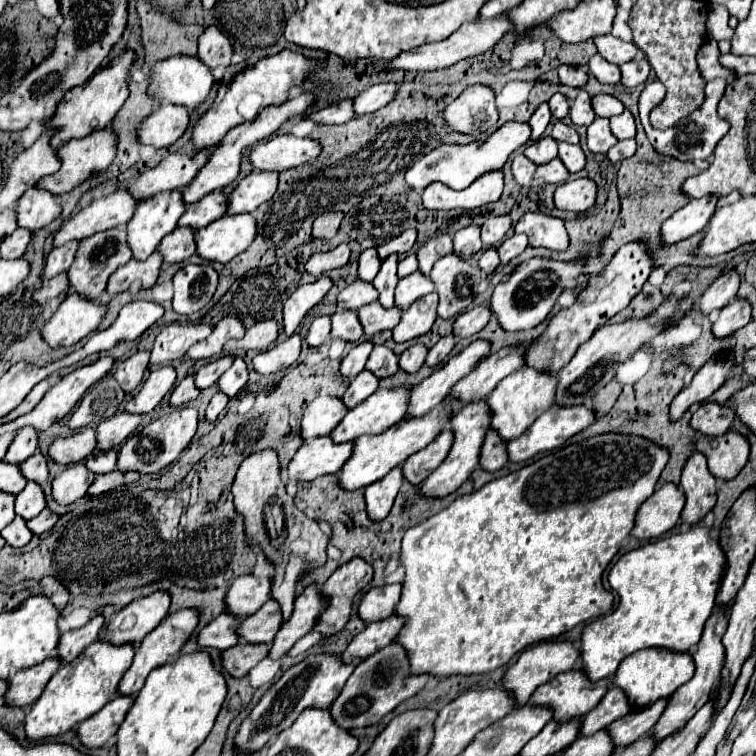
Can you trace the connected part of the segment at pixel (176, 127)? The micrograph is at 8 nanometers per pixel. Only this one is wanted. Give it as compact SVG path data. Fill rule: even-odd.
M161 103L157 111L147 115L137 125L137 141L141 145L151 145L155 149L173 145L189 125L189 115L185 107Z

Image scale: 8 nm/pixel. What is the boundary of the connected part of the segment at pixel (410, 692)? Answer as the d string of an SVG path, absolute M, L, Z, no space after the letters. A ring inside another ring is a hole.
M391 643L355 667L343 691L339 693L339 697L333 701L329 709L331 717L345 731L351 731L355 727L375 725L387 713L391 713L399 703L419 693L427 685L427 681L429 681L429 675L409 677L409 661L407 661L405 649L399 643Z

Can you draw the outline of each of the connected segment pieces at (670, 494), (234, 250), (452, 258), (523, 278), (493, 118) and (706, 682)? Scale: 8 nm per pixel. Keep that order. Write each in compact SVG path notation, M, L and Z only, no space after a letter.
M657 485L655 493L637 509L631 535L639 541L659 539L677 525L683 505L683 493L677 485Z
M251 215L219 217L205 229L195 231L195 253L207 263L229 263L253 243L253 237L255 221Z
M445 255L437 261L429 273L429 279L435 283L439 295L437 317L453 319L461 311L473 305L477 285L483 273L475 263L457 255Z
M583 257L573 261L573 263L563 263L563 261L553 261L553 259L531 259L521 263L513 275L507 277L507 281L501 281L489 301L491 313L497 317L499 327L503 331L525 331L537 327L553 309L557 297L561 291L581 273L583 269Z
M471 85L443 109L441 117L457 133L483 133L499 119L495 95L485 85Z
M715 609L709 617L709 621L705 623L703 629L703 637L693 653L693 663L695 663L695 675L691 681L687 681L685 685L681 685L681 689L677 689L677 693L673 693L673 697L669 697L669 703L663 711L663 715L659 717L659 721L655 723L655 731L651 731L649 735L655 741L663 741L675 733L679 733L685 723L709 701L709 693L713 689L713 685L717 683L717 673L721 671L721 657L725 655L725 647L721 643L723 633L725 633L725 625L727 625L727 609Z

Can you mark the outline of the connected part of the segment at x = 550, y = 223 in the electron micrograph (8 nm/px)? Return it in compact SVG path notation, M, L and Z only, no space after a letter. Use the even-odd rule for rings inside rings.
M525 213L515 225L515 233L525 233L531 247L547 247L553 251L565 251L569 247L563 221L543 213Z

